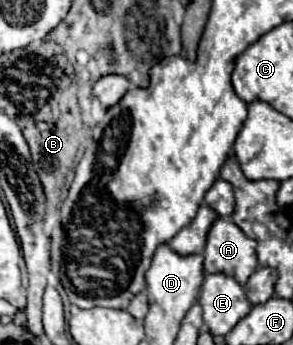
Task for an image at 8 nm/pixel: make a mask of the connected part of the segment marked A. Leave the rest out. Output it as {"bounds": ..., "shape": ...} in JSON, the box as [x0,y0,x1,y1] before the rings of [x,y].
{"bounds":[204,218,258,286],"shape":[[[218,218],[208,232],[204,270],[208,274],[224,272],[244,286],[256,268],[258,262],[254,240],[250,240],[234,222]]]}

